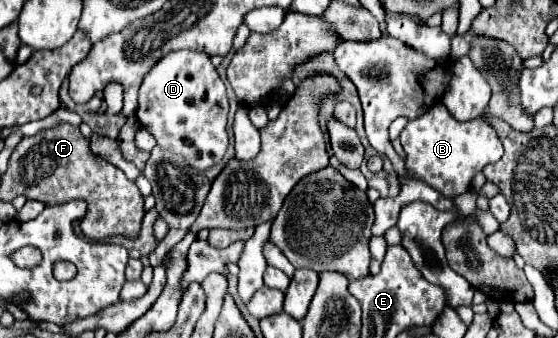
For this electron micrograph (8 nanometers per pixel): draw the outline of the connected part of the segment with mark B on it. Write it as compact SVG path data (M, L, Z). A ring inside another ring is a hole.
M437 103L437 105L433 105L431 109L427 109L421 117L417 117L417 119L413 119L413 121L409 121L407 125L405 125L405 129L401 131L401 145L403 145L403 149L405 149L405 169L407 169L407 177L401 177L401 179L407 179L407 181L423 181L423 183L427 183L427 185L431 185L433 189L437 189L439 193L443 193L447 199L455 199L457 195L461 195L461 193L467 193L469 189L471 189L471 181L473 181L473 177L485 167L485 165L489 165L489 163L495 163L495 161L499 161L501 159L501 155L503 155L503 145L501 145L501 139L497 137L497 133L495 133L495 129L489 125L489 121L485 121L487 117L485 115L481 115L481 117L477 117L477 119L471 119L471 121L465 121L465 123L457 123L451 115L449 115L449 111L445 109L445 105L443 103Z

